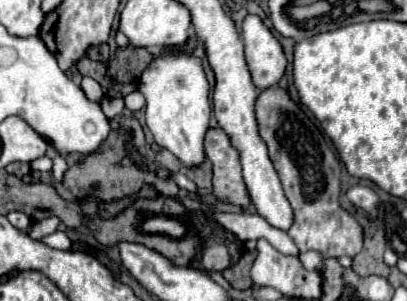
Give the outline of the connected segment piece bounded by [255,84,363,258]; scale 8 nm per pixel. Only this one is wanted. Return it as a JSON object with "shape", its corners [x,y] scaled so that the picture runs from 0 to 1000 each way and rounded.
{"shape":[[[690,286],[636,306],[627,339],[636,452],[661,492],[661,525],[690,591],[695,638],[720,691],[710,784],[740,837],[769,831],[794,850],[872,850],[892,824],[892,757],[833,678],[838,551],[823,505],[803,485],[774,399]]]}

